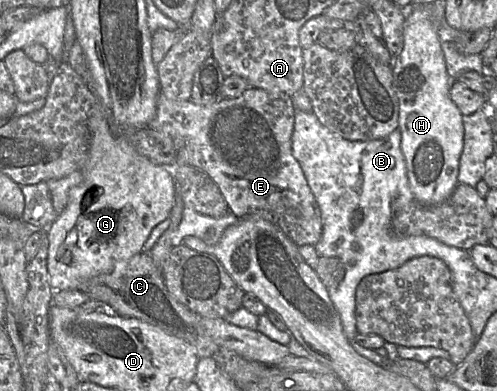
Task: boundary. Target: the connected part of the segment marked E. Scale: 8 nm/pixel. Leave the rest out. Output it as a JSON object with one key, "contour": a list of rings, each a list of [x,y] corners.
{"contour":[[[250,87],[238,97],[221,99],[210,105],[171,100],[160,93],[155,118],[147,127],[171,137],[176,153],[179,148],[188,150],[188,165],[203,171],[217,184],[229,210],[238,220],[258,215],[280,228],[298,247],[314,246],[321,239],[323,223],[317,201],[300,164],[292,155],[294,115],[291,96],[279,90]]]}

